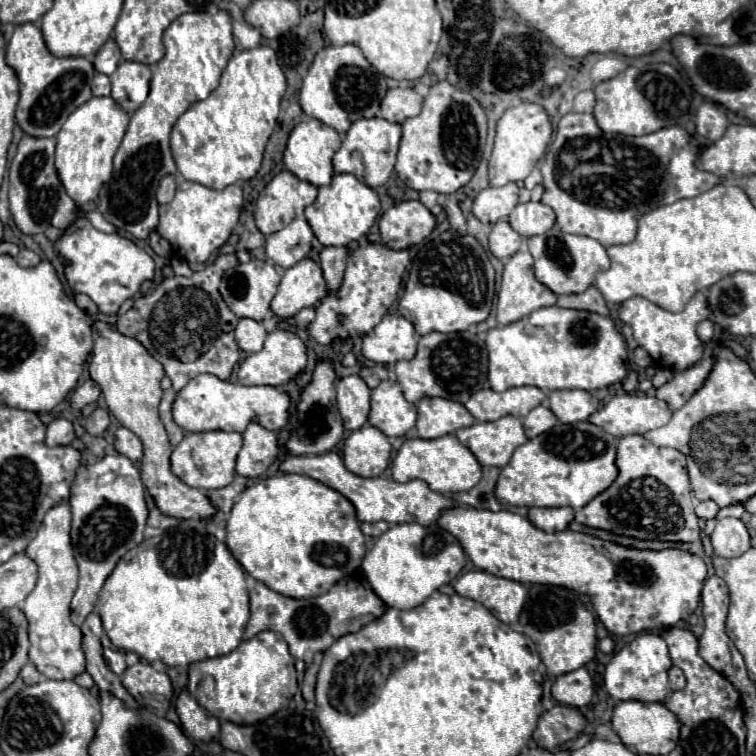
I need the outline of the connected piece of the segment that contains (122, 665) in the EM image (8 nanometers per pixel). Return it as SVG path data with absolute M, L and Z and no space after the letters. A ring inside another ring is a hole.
M104 649L104 659L106 659L108 667L114 673L118 673L118 675L124 673L124 669L126 669L126 655L124 655L124 651L120 651L120 649Z

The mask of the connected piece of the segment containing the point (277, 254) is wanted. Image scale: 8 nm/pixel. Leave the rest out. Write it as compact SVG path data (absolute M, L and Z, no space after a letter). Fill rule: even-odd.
M296 217L284 229L266 237L266 257L278 267L292 267L296 261L304 259L312 249L312 229L308 229L308 221L304 217Z

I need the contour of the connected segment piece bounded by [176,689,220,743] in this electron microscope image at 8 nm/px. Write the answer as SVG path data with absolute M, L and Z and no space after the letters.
M184 689L176 701L176 713L180 717L182 729L190 739L210 743L220 733L220 721L212 717L198 701Z

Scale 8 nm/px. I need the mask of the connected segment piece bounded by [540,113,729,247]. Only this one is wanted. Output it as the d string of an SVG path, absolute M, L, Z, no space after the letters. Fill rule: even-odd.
M564 115L558 123L556 139L540 165L546 189L542 203L554 209L556 223L564 233L592 237L604 247L632 241L636 237L636 223L646 211L672 205L680 199L698 197L714 185L729 185L726 179L698 167L696 160L700 160L702 151L692 143L688 131L682 139L679 133L684 133L684 129L674 125L642 137L606 135L596 125L594 115ZM562 149L564 163L560 161Z

